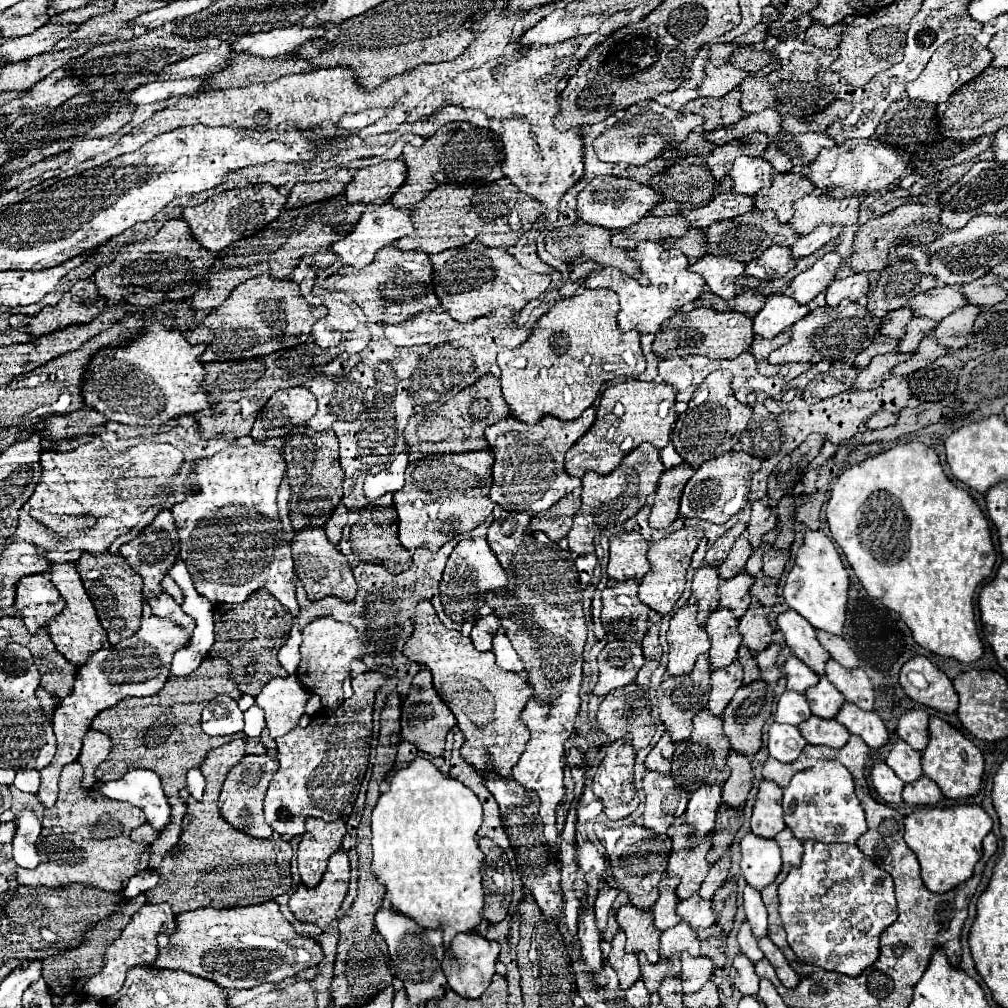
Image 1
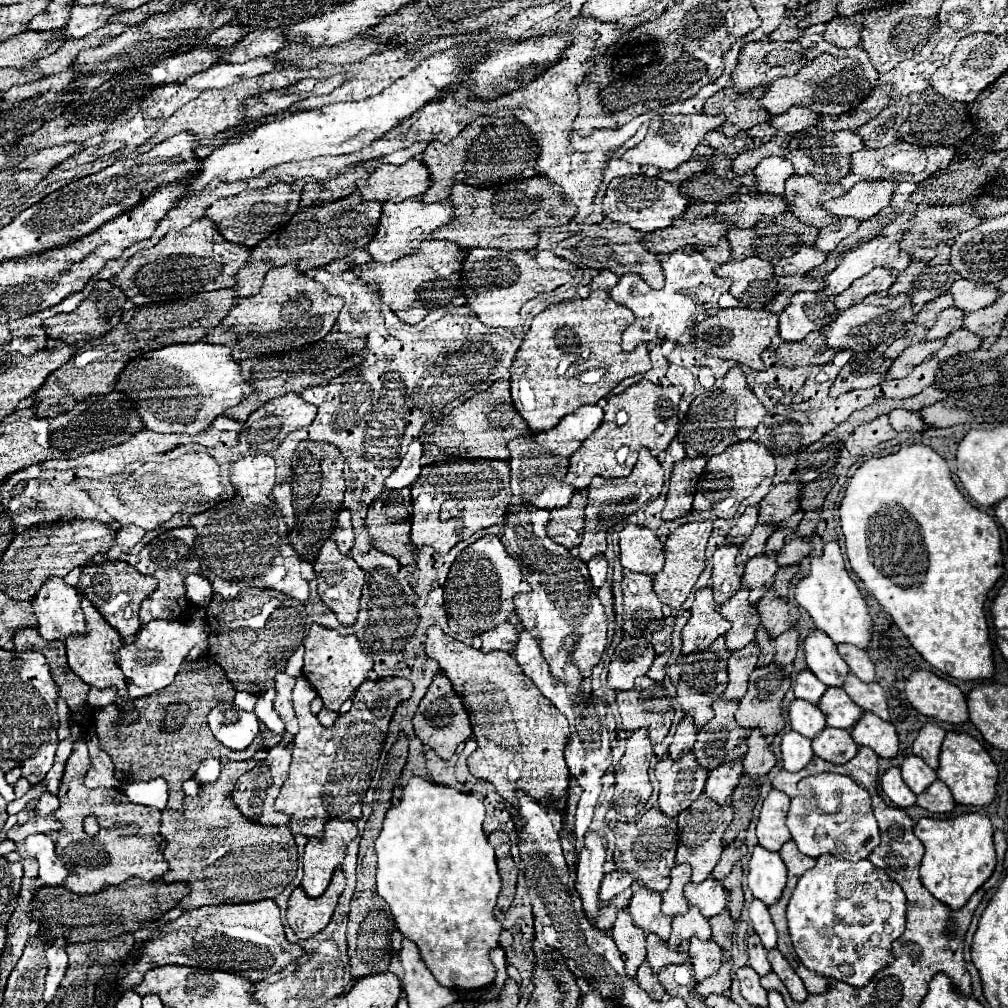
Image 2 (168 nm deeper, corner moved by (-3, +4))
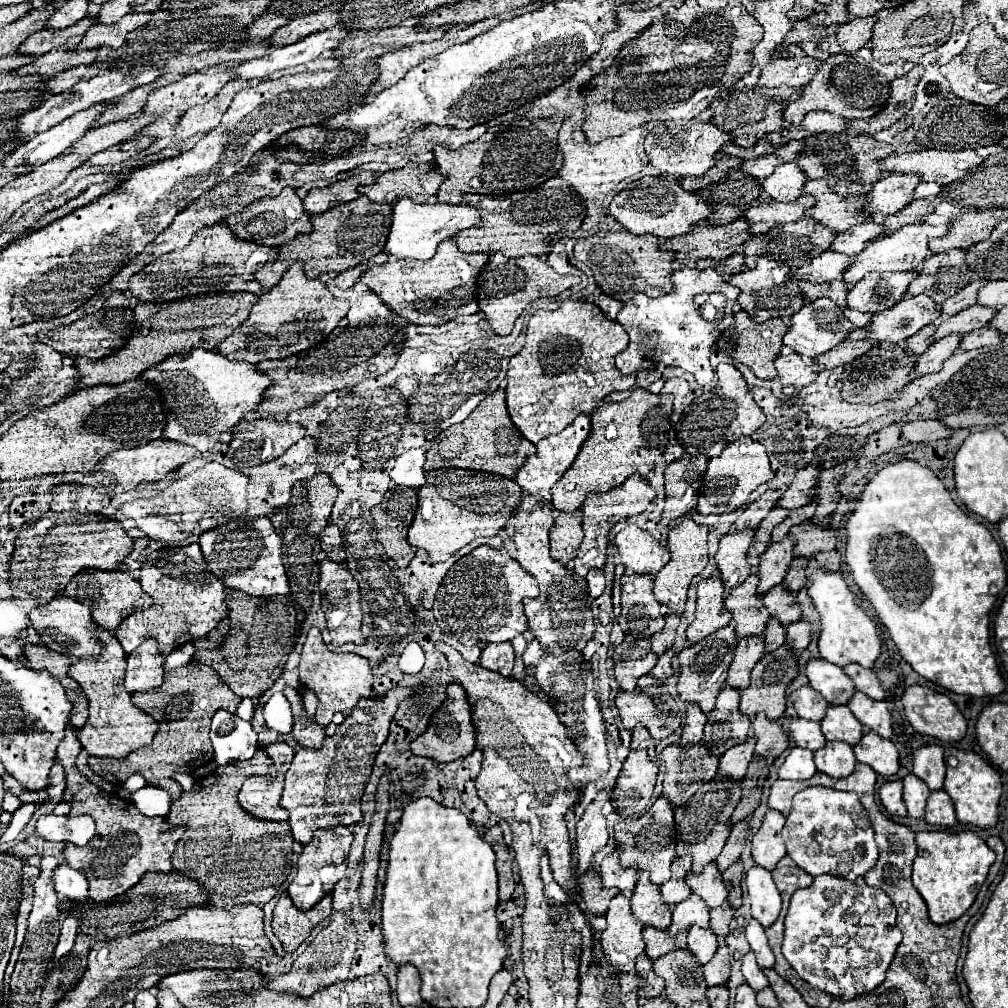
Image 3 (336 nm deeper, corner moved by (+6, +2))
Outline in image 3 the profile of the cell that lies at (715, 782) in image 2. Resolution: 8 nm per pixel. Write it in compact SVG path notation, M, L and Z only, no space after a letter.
M751 736L751 738L747 738L743 744L737 744L737 746L733 746L731 750L727 750L727 752L721 756L719 772L725 774L725 776L731 776L731 778L735 778L735 780L737 780L737 778L743 778L745 772L747 772L749 762L753 760L755 744L757 744L757 738Z

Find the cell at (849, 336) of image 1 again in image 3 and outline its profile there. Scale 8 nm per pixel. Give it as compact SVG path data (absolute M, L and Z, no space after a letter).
M919 294L905 298L885 312L877 312L873 322L867 326L869 340L883 344L901 344L923 326L933 324L941 318L941 306L929 296Z

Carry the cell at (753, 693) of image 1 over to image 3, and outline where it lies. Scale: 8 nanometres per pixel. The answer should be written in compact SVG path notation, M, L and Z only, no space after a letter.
M781 646L777 648L775 652L767 652L753 668L753 674L751 674L751 684L741 690L741 712L743 714L759 714L759 712L765 712L769 720L779 720L785 712L785 690L787 690L787 684L793 682L797 676L799 676L799 666L797 666L797 656L799 656L799 650L793 650L789 646Z

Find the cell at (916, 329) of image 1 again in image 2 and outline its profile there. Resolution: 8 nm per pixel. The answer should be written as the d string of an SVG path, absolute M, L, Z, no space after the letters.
M946 308L944 312L938 314L934 326L928 330L926 340L938 340L938 338L946 338L950 332L960 330L962 328L962 318L964 318L964 310L958 308Z

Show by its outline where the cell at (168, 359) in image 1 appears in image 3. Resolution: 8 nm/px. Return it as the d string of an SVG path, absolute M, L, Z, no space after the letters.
M203 348L189 352L185 358L171 356L153 370L147 370L141 378L155 384L167 404L169 420L165 436L175 442L195 446L199 452L213 450L219 436L237 426L245 414L255 412L265 400L265 390L273 386L273 380L261 374L253 364L231 362L223 354Z

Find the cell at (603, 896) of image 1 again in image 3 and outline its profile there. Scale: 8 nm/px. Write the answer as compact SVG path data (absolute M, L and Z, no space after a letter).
M609 854L601 862L601 880L605 888L617 888L617 890L633 890L637 884L637 868L623 868L619 864L617 854Z

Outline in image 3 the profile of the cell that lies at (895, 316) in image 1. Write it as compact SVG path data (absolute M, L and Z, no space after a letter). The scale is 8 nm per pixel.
M975 280L975 282L971 282L967 288L959 290L953 298L945 300L945 302L941 304L943 318L945 318L947 314L949 314L949 316L953 316L955 312L961 312L961 310L965 310L965 308L969 308L969 306L977 304L977 292L979 292L979 288L981 288L981 286L983 286L983 282L981 282L981 280Z

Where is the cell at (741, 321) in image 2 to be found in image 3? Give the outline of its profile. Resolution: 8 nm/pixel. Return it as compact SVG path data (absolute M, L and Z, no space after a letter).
M737 312L735 314L735 322L737 322L735 328L729 328L719 338L717 350L721 350L727 356L731 356L731 358L747 364L759 378L763 378L763 380L775 380L777 378L777 370L775 370L773 362L775 362L775 358L781 352L783 336L787 334L789 324L783 324L783 320L769 320L769 322L757 324L757 322L753 322L753 318L747 312Z

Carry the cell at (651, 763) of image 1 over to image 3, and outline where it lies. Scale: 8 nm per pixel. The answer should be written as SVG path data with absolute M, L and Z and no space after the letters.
M689 704L687 708L687 718L685 718L685 726L683 726L683 734L681 734L681 744L683 748L691 748L693 744L697 744L703 738L703 728L707 724L707 716L701 712L699 704Z

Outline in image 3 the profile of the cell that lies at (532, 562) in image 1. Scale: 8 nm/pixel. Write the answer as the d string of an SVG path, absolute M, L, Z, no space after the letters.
M535 510L527 512L527 518L511 520L509 542L505 544L511 558L515 558L527 572L531 572L543 594L539 598L523 600L525 614L529 620L529 628L545 650L553 654L563 654L567 650L583 650L585 644L593 638L595 632L595 616L591 612L591 602L587 596L587 582L575 572L567 570L559 562L555 562L549 554L549 530L555 522L551 510Z

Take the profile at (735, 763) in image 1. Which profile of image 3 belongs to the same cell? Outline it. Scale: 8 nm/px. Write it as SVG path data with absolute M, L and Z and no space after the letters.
M765 714L753 718L753 732L757 736L755 756L775 760L783 750L789 748L789 734L783 730L779 720L769 720Z

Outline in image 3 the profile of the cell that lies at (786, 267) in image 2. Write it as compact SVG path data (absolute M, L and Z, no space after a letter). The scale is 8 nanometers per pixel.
M829 250L829 252L823 252L823 256L817 256L817 260L811 262L809 266L795 270L795 278L807 280L807 282L833 282L833 280L839 280L851 264L853 264L853 258Z

